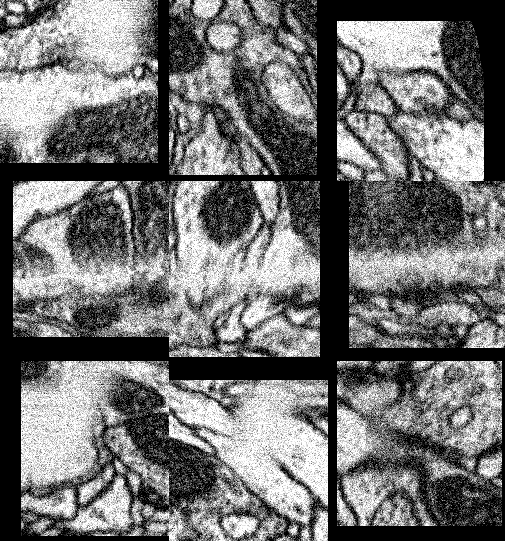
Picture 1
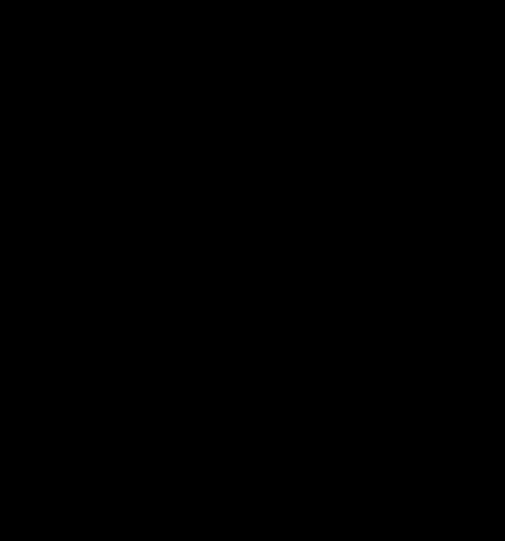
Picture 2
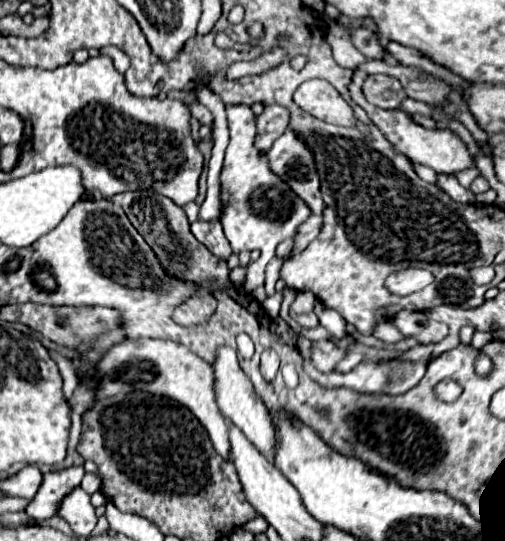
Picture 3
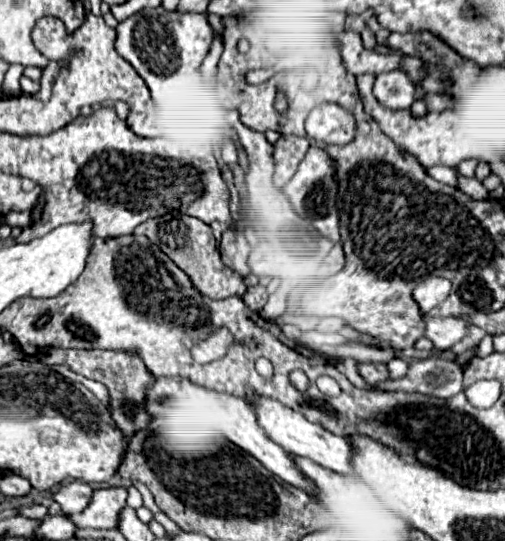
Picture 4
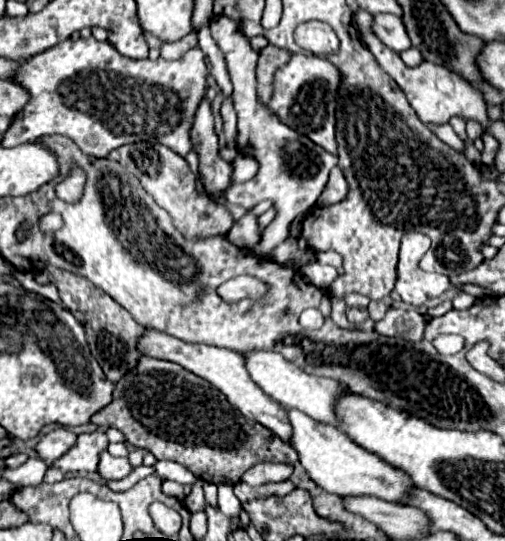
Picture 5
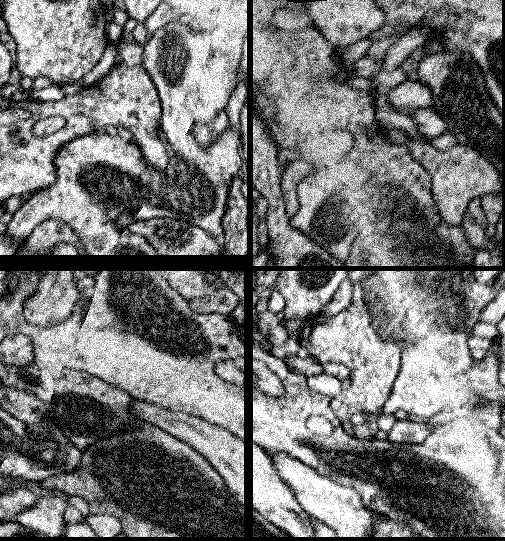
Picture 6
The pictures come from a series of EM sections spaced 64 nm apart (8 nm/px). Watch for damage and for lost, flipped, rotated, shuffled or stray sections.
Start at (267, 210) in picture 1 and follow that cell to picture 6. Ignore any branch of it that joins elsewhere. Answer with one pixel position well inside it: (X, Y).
(336, 201)

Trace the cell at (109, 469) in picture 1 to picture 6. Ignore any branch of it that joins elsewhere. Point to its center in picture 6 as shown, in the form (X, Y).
(47, 517)

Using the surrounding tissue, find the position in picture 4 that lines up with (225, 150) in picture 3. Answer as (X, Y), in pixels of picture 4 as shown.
(250, 178)

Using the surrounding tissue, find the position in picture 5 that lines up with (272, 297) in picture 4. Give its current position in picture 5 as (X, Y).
(266, 232)

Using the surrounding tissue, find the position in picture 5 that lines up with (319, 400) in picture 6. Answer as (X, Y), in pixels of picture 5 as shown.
(315, 291)

